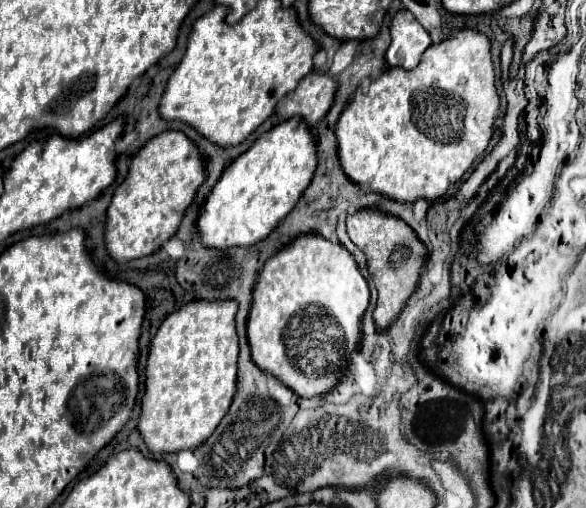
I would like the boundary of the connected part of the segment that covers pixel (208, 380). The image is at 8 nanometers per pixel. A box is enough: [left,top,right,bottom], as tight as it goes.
[139,300,237,452]

